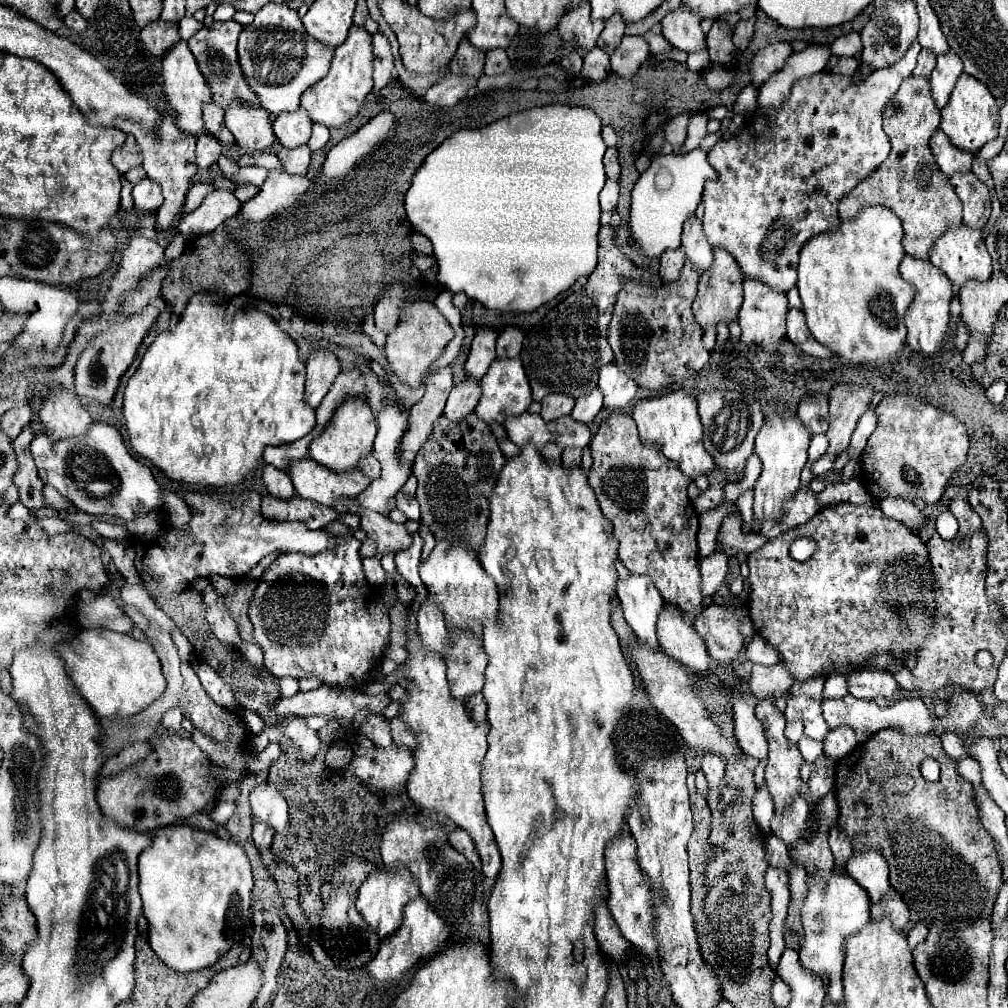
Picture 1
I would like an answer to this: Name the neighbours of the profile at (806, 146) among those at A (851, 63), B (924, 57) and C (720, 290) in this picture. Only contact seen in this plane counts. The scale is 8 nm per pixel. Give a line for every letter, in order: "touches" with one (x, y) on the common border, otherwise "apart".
A: touches (843, 74)
B: touches (915, 62)
C: touches (733, 258)

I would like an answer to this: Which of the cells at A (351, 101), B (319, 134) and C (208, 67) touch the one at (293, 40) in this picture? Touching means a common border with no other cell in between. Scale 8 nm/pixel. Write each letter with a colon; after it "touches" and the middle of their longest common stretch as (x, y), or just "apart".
A: touches (318, 79)
B: apart
C: touches (241, 70)

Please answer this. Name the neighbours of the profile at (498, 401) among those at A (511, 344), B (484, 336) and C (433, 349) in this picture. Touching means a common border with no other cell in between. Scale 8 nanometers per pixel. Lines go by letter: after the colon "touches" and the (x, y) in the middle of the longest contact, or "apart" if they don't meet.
A: touches (507, 357)
B: touches (488, 369)
C: apart

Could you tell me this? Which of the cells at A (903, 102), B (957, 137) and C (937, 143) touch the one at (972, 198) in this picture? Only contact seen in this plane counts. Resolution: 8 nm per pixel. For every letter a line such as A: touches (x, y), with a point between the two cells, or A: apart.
A: touches (958, 198)
B: apart
C: touches (959, 171)

